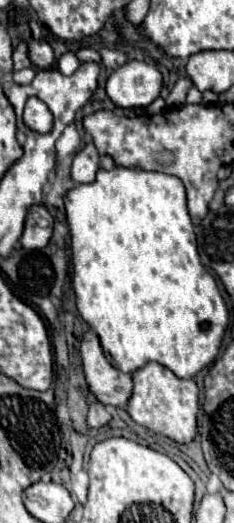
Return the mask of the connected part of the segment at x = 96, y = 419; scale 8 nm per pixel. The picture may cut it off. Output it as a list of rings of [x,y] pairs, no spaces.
[[[95,401],[93,405],[89,405],[89,415],[87,415],[87,425],[91,429],[99,429],[105,427],[111,421],[111,413],[107,411],[105,405],[101,405],[99,401]]]

